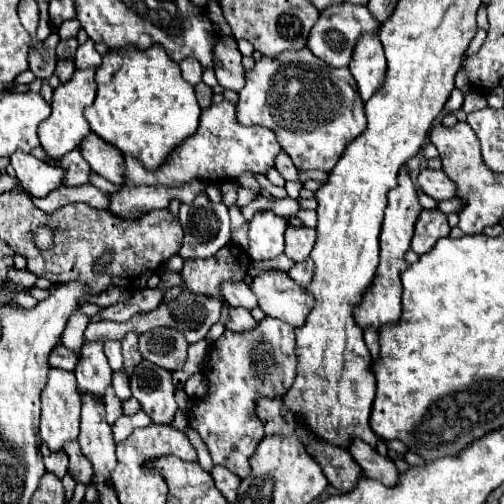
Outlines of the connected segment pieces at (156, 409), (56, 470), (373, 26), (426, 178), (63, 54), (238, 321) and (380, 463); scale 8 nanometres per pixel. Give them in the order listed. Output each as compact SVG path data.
M142 361L138 369L134 369L134 377L130 377L130 389L132 395L140 401L146 415L152 419L152 423L170 425L174 421L178 405L174 401L170 371Z
M42 445L40 451L42 451L42 457L44 457L44 467L46 467L46 471L50 471L50 473L54 473L56 477L62 479L62 477L66 475L66 471L68 471L68 457L66 457L66 453L64 453L64 451L50 453L46 445Z
M346 3L330 5L330 9L324 9L320 13L316 25L312 27L308 37L308 49L332 67L348 67L358 37L362 33L376 33L376 31L378 31L378 23L364 5L346 5Z
M422 169L418 175L418 185L426 195L430 195L436 201L452 199L456 197L456 185L448 179L444 171L434 171L434 169Z
M66 39L66 41L60 41L58 47L56 47L56 57L58 61L60 59L72 59L74 53L78 49L78 41L76 39Z
M230 309L228 311L228 321L226 321L226 329L230 331L248 331L254 329L256 321L252 319L248 309Z
M354 441L350 447L350 455L356 459L356 463L362 467L364 475L370 479L376 479L384 485L396 485L400 471L390 459L382 459L370 445L364 441Z

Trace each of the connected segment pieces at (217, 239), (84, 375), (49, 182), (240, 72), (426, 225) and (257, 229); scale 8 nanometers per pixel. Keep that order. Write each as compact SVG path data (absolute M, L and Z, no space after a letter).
M200 193L190 205L180 205L180 223L184 229L184 243L180 257L212 257L218 249L230 243L230 215L222 203L212 203Z
M84 343L82 359L74 371L78 391L88 393L96 399L104 399L104 393L112 381L112 369L102 353L102 343Z
M16 151L16 153L12 153L10 163L12 163L16 177L22 183L24 191L30 193L32 197L46 197L50 191L54 191L62 185L62 177L64 177L62 169L50 167L30 153Z
M220 37L216 49L214 49L214 71L216 79L224 89L240 91L244 87L244 67L242 67L242 55L238 51L234 37Z
M424 209L416 221L416 231L410 249L416 251L418 255L428 253L440 237L448 237L448 235L450 235L450 225L446 221L446 215L438 209L434 211Z
M258 211L250 221L248 255L254 261L278 257L284 251L284 231L288 223L272 211Z

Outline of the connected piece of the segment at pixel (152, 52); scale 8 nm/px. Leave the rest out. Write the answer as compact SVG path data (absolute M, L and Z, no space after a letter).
M160 45L144 51L134 47L108 51L96 69L96 83L96 101L84 111L90 129L122 153L134 155L150 171L158 169L168 153L198 127L200 107L194 87L182 79L180 65Z

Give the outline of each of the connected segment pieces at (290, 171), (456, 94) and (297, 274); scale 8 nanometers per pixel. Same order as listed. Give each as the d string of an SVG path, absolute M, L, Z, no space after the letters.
M282 151L278 153L278 157L274 159L274 167L280 171L280 175L286 181L298 181L298 169L290 161L290 157L286 157L286 153L282 153Z
M454 89L452 95L450 95L450 99L446 101L444 109L446 109L448 113L454 113L454 111L458 111L458 109L462 107L462 101L464 101L464 95L462 95L458 89Z
M306 259L306 261L302 261L302 263L296 263L296 265L288 271L288 275L290 275L298 285L308 287L310 281L312 281L312 277L314 277L314 261L312 261L312 259Z

